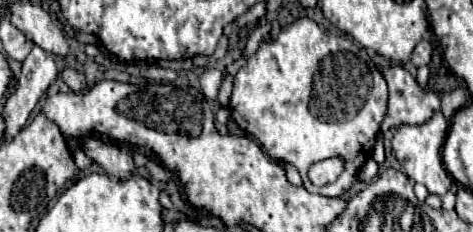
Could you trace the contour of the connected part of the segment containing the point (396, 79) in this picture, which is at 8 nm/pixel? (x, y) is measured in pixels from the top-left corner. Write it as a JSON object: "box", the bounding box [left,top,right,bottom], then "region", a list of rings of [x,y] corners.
{"box":[381,67,441,129],"region":[[[387,67],[381,71],[389,85],[389,107],[381,129],[397,125],[423,125],[441,107],[441,95],[423,89],[415,77],[403,67]]]}

